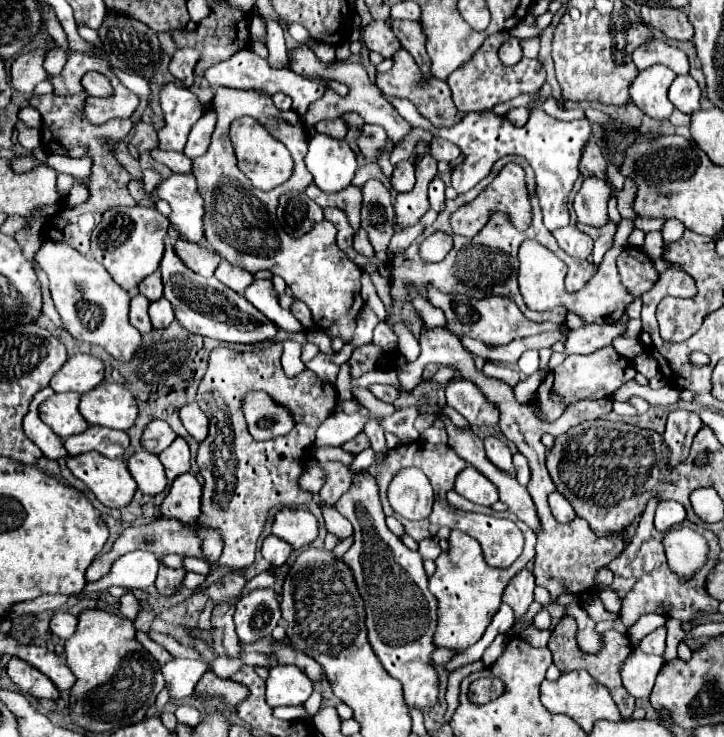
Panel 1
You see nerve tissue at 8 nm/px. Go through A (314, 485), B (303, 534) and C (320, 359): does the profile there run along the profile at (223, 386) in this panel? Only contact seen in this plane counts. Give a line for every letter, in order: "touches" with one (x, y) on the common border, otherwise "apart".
A: touches (301, 485)
B: touches (289, 505)
C: touches (318, 376)

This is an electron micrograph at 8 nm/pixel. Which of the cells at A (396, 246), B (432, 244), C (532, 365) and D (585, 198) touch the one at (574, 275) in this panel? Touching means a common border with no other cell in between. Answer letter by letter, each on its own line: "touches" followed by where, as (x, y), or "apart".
A: touches (410, 244)
B: touches (433, 235)
C: apart
D: apart

